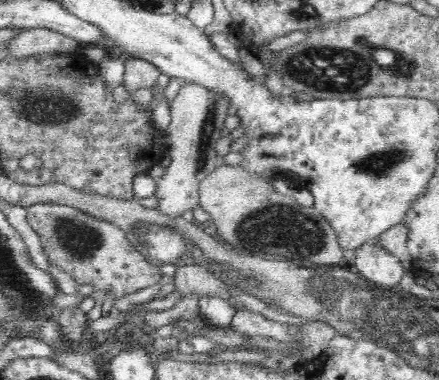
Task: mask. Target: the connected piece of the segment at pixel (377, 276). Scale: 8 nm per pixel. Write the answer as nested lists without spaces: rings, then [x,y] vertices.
[[[377,240],[365,243],[355,251],[355,260],[359,274],[363,274],[365,280],[369,280],[373,286],[393,290],[401,282],[404,267],[395,256],[385,253],[377,247]]]

